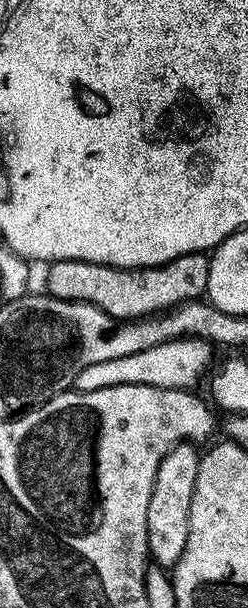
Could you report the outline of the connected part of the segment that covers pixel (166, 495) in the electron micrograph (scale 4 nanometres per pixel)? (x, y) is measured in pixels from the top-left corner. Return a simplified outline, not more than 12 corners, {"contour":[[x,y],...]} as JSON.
{"contour":[[174,444],[157,466],[147,550],[174,569],[191,533],[200,449]]}

